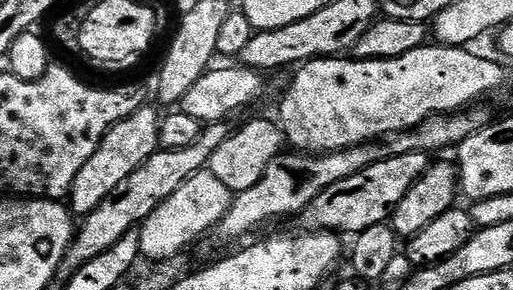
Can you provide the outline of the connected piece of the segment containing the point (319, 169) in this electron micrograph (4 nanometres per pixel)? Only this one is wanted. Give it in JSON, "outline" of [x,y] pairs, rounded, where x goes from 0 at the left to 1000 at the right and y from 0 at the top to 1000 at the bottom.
{"outline":[[[719,490],[702,497],[696,510],[678,510],[673,524],[595,531],[571,521],[569,538],[559,538],[559,531],[538,538],[534,559],[526,559],[526,572],[519,572],[519,600],[511,600],[511,614],[503,614],[497,641],[487,641],[487,655],[454,672],[452,707],[441,724],[441,738],[417,790],[419,810],[429,810],[437,828],[468,828],[474,814],[487,810],[497,786],[511,783],[520,759],[546,759],[552,745],[573,741],[575,731],[577,741],[591,734],[593,717],[604,697],[612,697],[612,683],[620,683],[620,669],[628,669],[628,655],[635,655],[635,641],[651,641],[651,628],[667,628],[667,614],[682,614],[690,600],[713,586],[723,566],[735,566],[737,555],[749,548],[752,524],[750,514],[741,514],[741,503],[739,493]]]}

